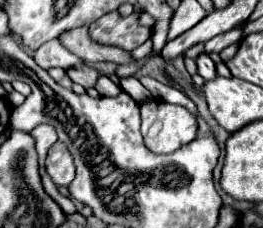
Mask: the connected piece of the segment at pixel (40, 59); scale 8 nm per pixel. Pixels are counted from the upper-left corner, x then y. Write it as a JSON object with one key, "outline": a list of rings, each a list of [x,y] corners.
{"outline":[[[52,39],[52,41],[44,43],[42,47],[38,47],[34,59],[36,59],[36,63],[42,63],[44,69],[50,69],[50,67],[70,69],[70,67],[76,67],[78,63],[82,63],[76,55],[66,51],[58,39]]]}

